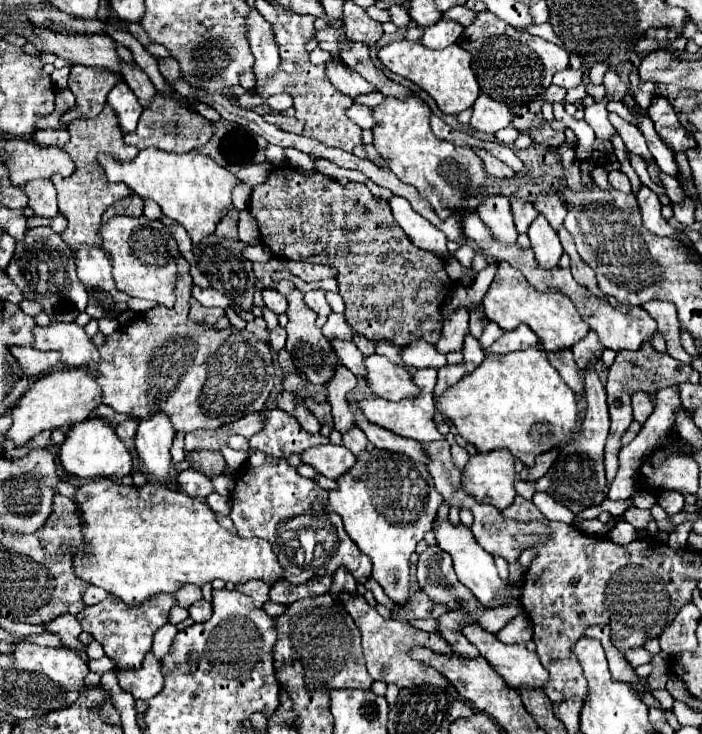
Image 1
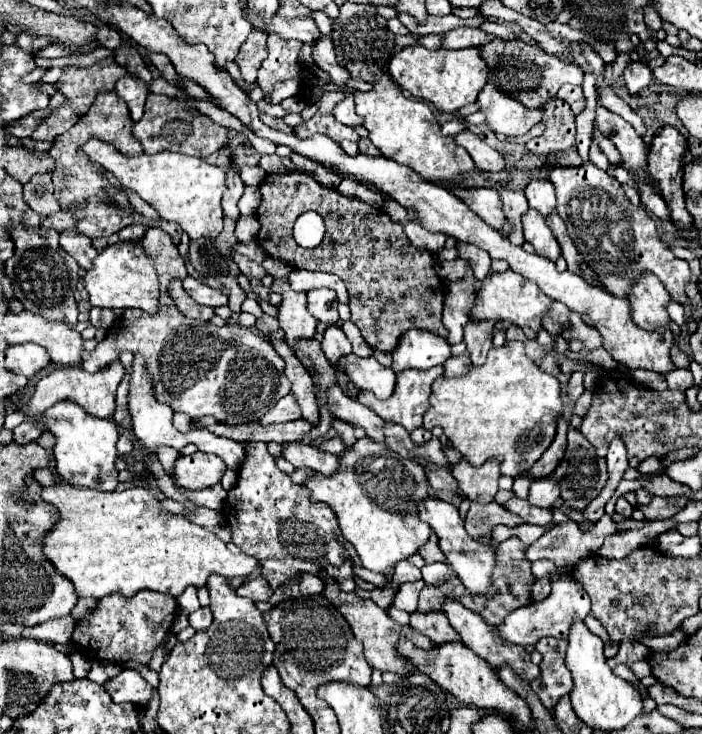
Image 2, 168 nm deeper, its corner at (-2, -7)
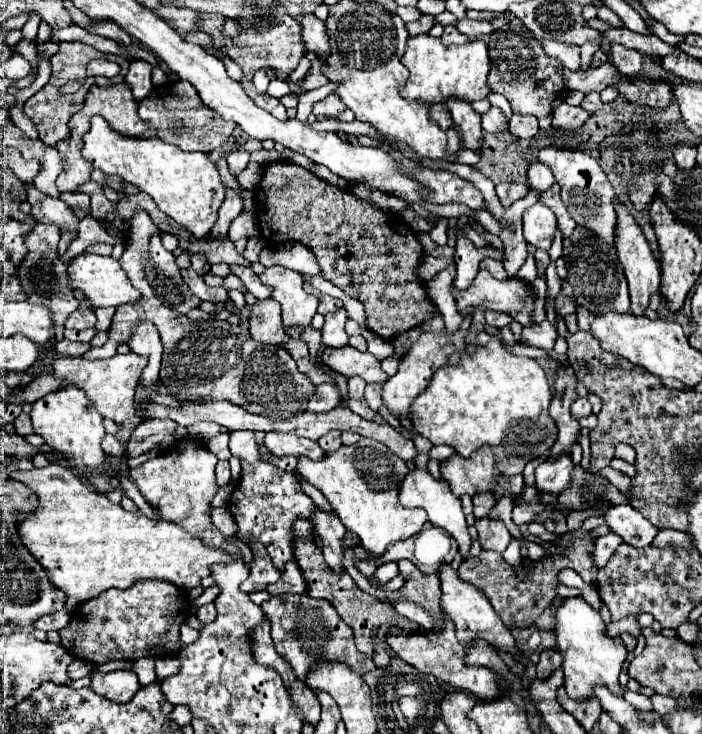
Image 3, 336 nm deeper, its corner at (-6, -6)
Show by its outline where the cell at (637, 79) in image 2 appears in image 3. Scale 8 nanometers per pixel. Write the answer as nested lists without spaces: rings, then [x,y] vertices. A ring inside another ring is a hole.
[[[611,44],[611,60],[623,76],[637,76],[643,68],[643,56],[637,50],[629,50],[621,44]]]

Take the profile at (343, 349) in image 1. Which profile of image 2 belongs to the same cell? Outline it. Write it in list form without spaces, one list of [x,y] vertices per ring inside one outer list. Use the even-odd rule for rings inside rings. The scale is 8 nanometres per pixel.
[[[331,325],[331,327],[327,327],[327,331],[325,331],[325,335],[323,335],[323,341],[321,341],[321,347],[323,347],[323,353],[329,357],[329,361],[333,363],[333,365],[337,365],[339,367],[339,359],[343,357],[343,355],[349,355],[351,353],[351,341],[345,337],[345,333],[339,329],[339,327],[335,327],[335,325]]]

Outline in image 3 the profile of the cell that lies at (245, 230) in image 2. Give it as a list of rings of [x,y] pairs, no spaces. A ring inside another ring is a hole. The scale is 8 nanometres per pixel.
[[[241,212],[229,226],[229,238],[235,242],[239,238],[251,238],[251,236],[259,236],[259,224],[255,220],[253,212]]]

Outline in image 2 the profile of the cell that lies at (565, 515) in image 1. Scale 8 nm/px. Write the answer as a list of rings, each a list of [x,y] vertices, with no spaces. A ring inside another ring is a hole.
[[[551,479],[531,481],[531,489],[529,489],[529,497],[527,497],[527,501],[531,505],[551,509],[557,499],[559,499],[559,487],[555,485],[555,481],[551,481]]]

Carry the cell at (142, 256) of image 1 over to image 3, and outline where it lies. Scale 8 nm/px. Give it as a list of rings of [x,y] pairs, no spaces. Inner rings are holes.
[[[81,254],[75,260],[69,262],[67,266],[67,276],[69,276],[69,286],[71,290],[79,290],[93,308],[107,308],[107,306],[121,306],[133,300],[139,300],[139,292],[131,286],[131,282],[127,280],[121,264],[117,260],[113,260],[111,256],[97,256],[97,254]]]

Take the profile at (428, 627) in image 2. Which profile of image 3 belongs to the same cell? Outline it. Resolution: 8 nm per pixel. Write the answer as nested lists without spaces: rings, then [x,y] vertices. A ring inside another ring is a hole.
[[[415,570],[399,592],[375,590],[373,596],[379,598],[379,600],[383,600],[383,602],[389,600],[391,604],[397,598],[407,598],[407,600],[411,600],[411,602],[427,608],[429,612],[439,614],[437,624],[435,624],[435,630],[439,630],[441,628],[441,616],[443,616],[443,610],[439,606],[439,600],[441,600],[439,592],[441,592],[441,588],[439,588],[439,576],[437,574],[423,574],[421,570]]]

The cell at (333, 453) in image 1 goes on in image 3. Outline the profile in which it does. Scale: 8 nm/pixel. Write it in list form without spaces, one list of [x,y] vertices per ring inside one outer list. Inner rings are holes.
[[[267,432],[263,444],[275,456],[287,456],[287,454],[291,454],[291,456],[307,456],[307,458],[319,460],[325,454],[319,448],[317,442],[313,442],[309,438],[295,436],[295,434],[283,434],[283,432]]]

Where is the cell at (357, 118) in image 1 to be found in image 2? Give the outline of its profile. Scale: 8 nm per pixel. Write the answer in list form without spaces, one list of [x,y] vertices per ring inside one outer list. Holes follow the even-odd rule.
[[[349,93],[349,97],[345,101],[341,101],[337,107],[335,107],[335,117],[343,123],[343,125],[349,125],[349,127],[357,127],[357,125],[363,125],[363,117],[357,115],[355,111],[355,103],[353,103],[353,95]]]

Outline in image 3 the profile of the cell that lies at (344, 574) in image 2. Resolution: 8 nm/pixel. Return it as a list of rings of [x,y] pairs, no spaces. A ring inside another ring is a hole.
[[[321,508],[315,510],[315,514],[311,516],[315,532],[317,532],[317,540],[321,542],[321,550],[323,556],[327,560],[327,564],[335,570],[335,572],[343,572],[343,536],[345,536],[345,526],[341,524],[339,516],[335,512],[325,512]]]

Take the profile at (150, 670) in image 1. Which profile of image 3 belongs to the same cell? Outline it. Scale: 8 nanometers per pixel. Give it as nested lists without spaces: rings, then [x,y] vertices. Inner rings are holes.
[[[95,672],[91,674],[91,688],[107,700],[127,702],[135,696],[139,682],[135,672]]]

